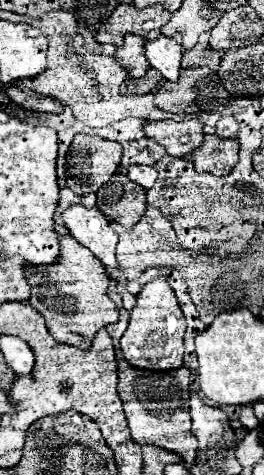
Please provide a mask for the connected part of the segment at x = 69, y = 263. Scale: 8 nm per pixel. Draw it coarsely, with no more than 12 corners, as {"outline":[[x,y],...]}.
{"outline":[[70,234],[28,264],[28,304],[58,342],[88,350],[118,320],[104,264]]}

